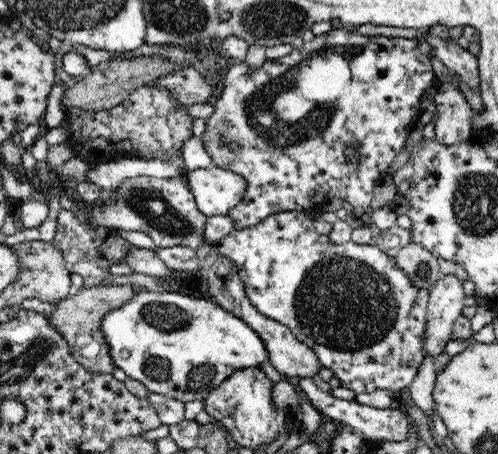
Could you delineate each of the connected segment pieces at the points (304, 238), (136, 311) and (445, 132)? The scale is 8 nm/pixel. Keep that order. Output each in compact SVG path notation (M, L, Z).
M287 211L286 213L275 213L269 218L262 220L258 225L247 227L246 229L234 229L230 234L221 238L215 244L215 249L224 254L232 254L238 260L238 267L242 273L242 280L245 287L245 294L256 306L260 314L264 314L273 321L280 322L290 328L294 336L300 342L314 349L318 355L320 363L324 368L333 370L334 377L339 378L341 385L360 394L360 392L372 392L376 388L384 388L395 394L402 388L410 387L414 377L418 374L420 364L424 358L423 340L425 338L425 324L427 313L427 302L429 301L429 290L418 288L408 279L408 276L396 264L395 258L387 255L376 245L356 244L354 241L346 244L334 244L329 239L329 235L320 235L314 229L314 224L307 212L304 211Z
M139 289L125 306L112 310L102 318L101 330L110 347L114 366L124 370L126 376L140 381L148 391L164 394L183 403L207 398L222 382L233 377L238 369L261 369L262 364L269 361L264 339L238 315L224 310L212 300L191 297L177 291L158 293Z
M442 83L438 96L436 96L436 114L435 114L435 134L436 142L443 144L443 146L453 146L469 140L471 134L475 132L471 125L473 118L470 104L466 101L466 97L460 89L451 83Z

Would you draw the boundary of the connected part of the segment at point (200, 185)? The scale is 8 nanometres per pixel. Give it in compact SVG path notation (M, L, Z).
M212 166L184 171L198 209L207 217L228 215L247 194L249 182L237 172Z

